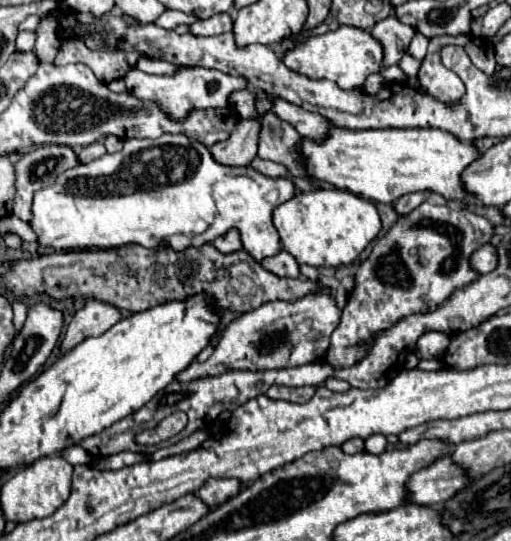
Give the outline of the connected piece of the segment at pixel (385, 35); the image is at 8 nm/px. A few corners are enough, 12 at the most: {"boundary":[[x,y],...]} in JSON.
{"boundary":[[395,16],[379,20],[371,34],[383,44],[383,66],[405,56],[415,34]]}

